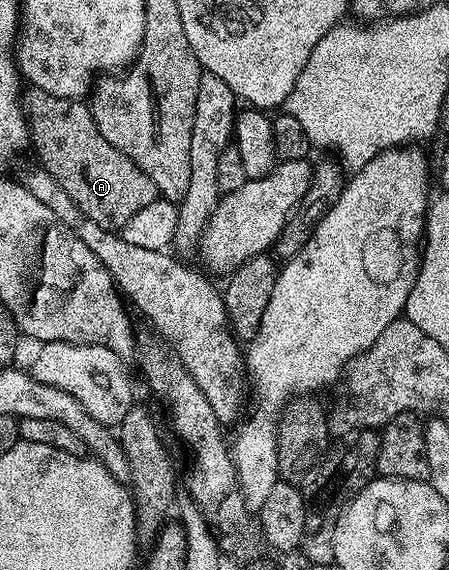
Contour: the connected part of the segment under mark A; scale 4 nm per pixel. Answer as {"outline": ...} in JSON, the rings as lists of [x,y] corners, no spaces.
{"outline":[[[28,87],[22,93],[21,103],[27,116],[29,144],[33,152],[35,148],[36,154],[39,155],[38,163],[59,183],[61,190],[65,190],[65,194],[73,198],[76,206],[86,216],[93,218],[93,222],[97,222],[105,230],[122,229],[127,221],[133,218],[135,212],[157,199],[155,187],[148,176],[129,157],[121,154],[121,150],[117,150],[112,144],[105,142],[105,138],[101,138],[93,122],[91,109],[82,99],[57,98],[40,88]]]}

